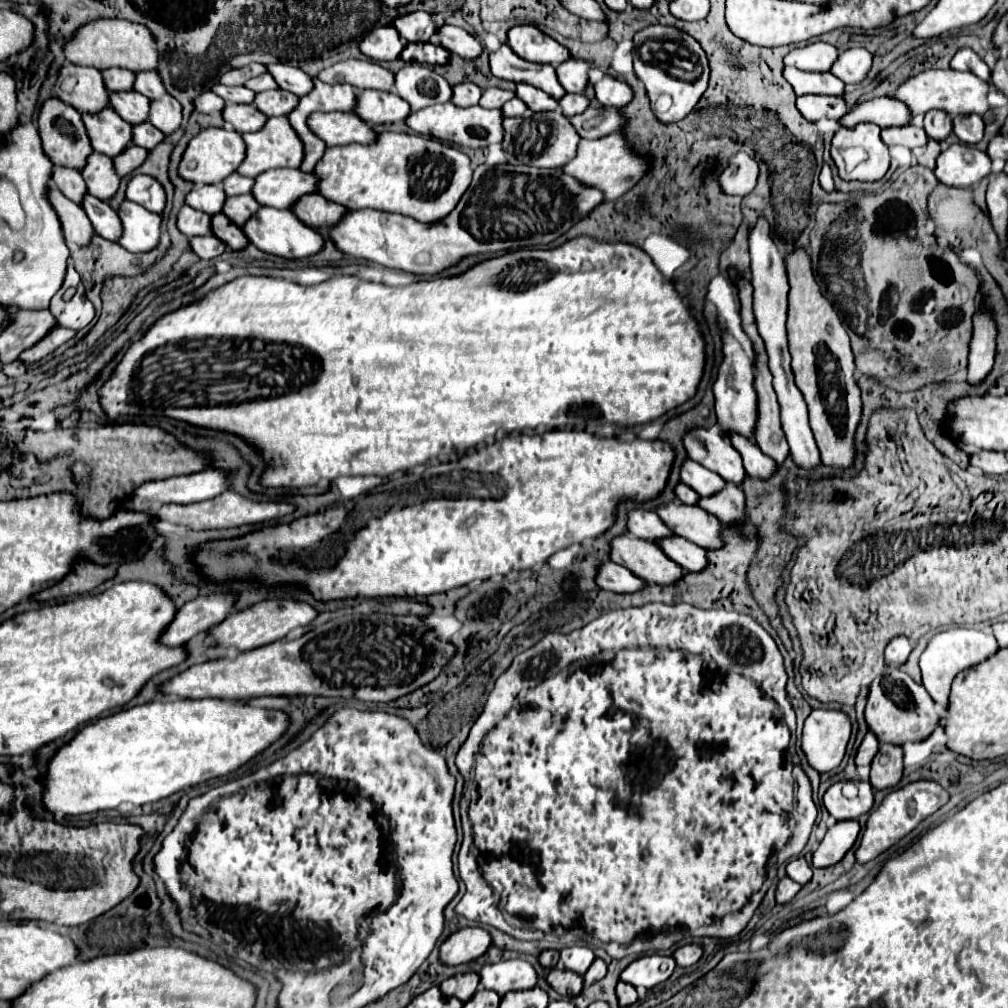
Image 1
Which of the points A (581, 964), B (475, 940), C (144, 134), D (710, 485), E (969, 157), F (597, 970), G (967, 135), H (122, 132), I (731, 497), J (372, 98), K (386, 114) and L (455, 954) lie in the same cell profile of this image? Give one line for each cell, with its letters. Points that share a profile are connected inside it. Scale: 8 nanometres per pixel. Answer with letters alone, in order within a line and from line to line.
A
B L
C
D
E
F
G
H
I
J K

